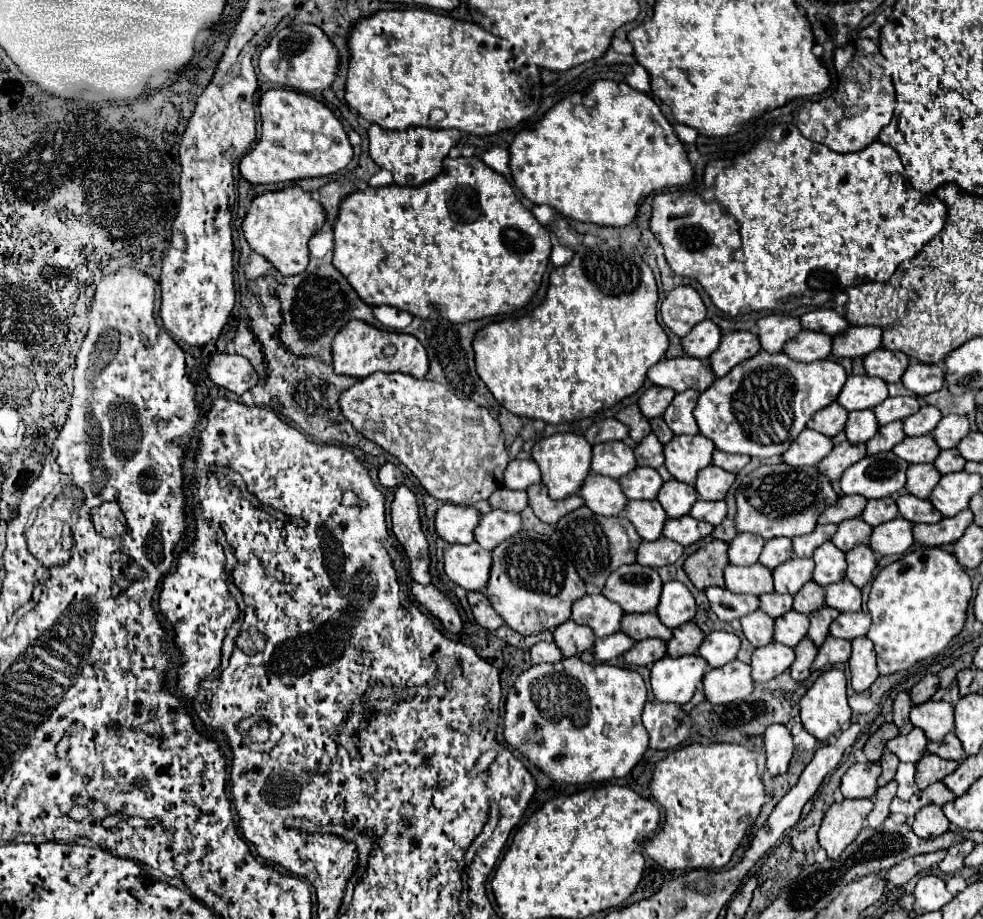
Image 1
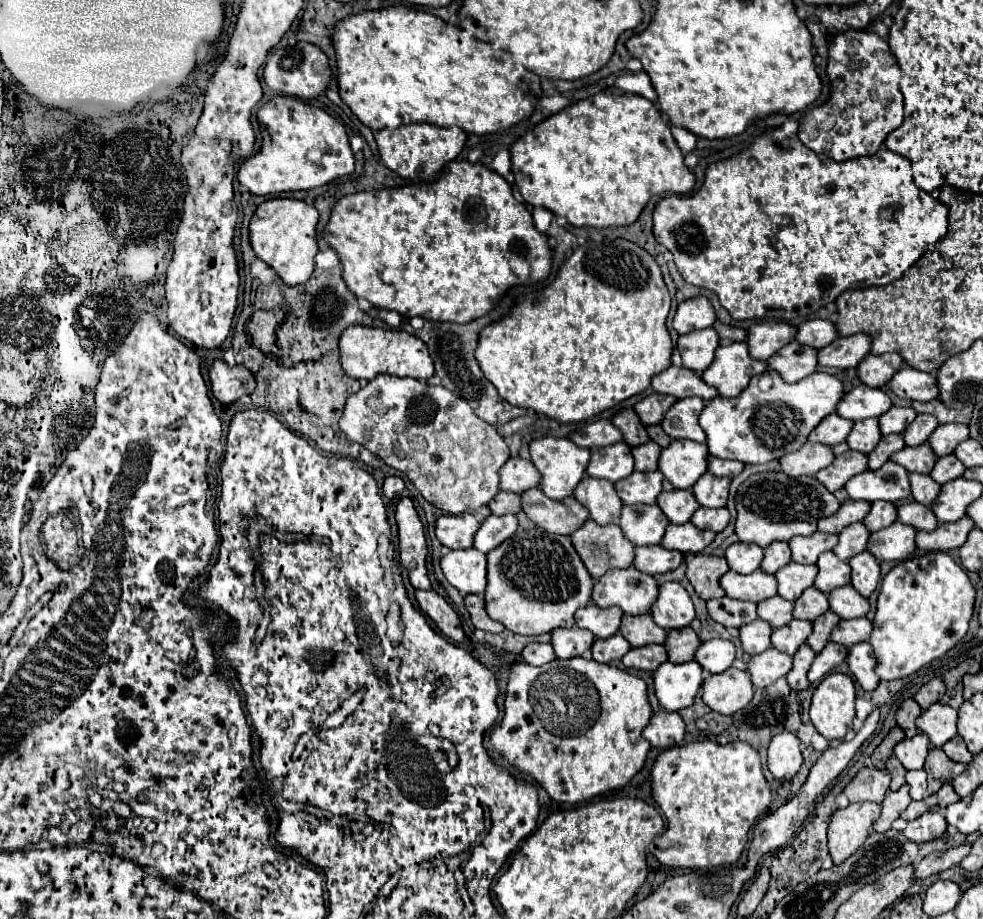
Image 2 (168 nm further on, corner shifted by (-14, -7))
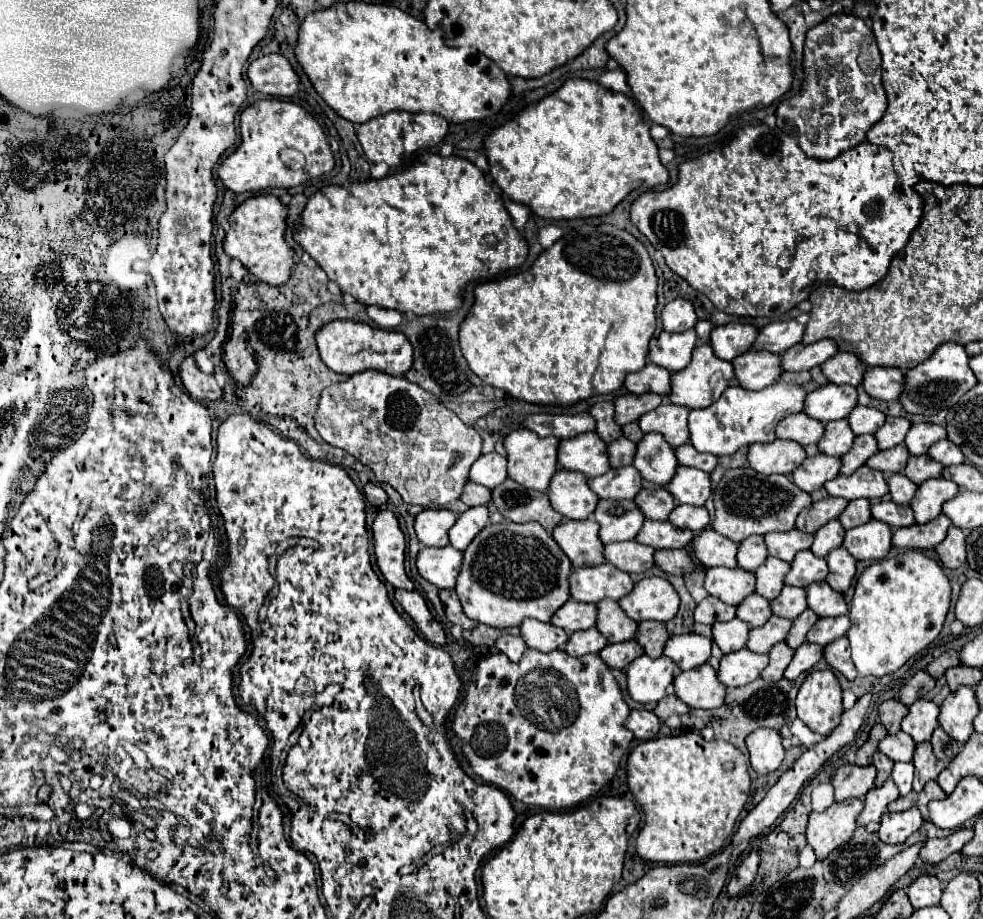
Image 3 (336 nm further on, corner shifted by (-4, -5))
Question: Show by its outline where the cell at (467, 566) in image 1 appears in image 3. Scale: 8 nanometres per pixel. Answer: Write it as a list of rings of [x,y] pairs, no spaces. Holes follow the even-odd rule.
[[[452,546],[444,548],[422,548],[418,554],[418,572],[424,580],[438,588],[452,590],[456,586],[456,576],[460,576],[460,564],[464,554]]]

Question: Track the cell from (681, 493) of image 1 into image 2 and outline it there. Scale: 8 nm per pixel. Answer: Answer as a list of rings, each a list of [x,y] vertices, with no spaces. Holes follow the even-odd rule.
[[[670,490],[670,492],[660,492],[656,498],[656,504],[662,508],[662,512],[668,516],[672,524],[686,524],[694,510],[700,506],[694,500],[692,490]]]

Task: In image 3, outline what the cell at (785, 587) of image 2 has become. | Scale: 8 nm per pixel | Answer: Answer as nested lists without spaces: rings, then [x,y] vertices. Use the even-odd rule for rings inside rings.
[[[768,558],[754,574],[756,574],[756,592],[768,600],[774,600],[784,588],[784,576],[790,564],[784,560]]]

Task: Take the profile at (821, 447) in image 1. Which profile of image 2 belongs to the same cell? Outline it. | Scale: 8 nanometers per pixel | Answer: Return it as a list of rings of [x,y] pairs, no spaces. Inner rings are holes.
[[[806,442],[802,448],[784,454],[780,462],[780,470],[788,476],[814,476],[818,470],[826,468],[834,460],[834,454],[828,446]]]

